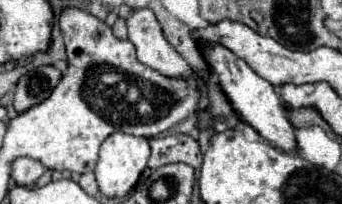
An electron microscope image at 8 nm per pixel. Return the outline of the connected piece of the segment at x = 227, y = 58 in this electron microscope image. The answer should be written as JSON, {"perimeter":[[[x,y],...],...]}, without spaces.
{"perimeter":[[[207,45],[205,49],[207,49],[207,63],[209,63],[211,71],[219,75],[225,95],[229,97],[235,111],[245,119],[245,123],[249,123],[273,147],[279,147],[281,151],[287,151],[287,153],[297,151],[297,139],[293,135],[295,129],[287,117],[287,109],[285,109],[283,101],[275,93],[275,87],[269,81],[261,79],[243,59],[233,55],[229,49],[225,49],[221,45]]]}

